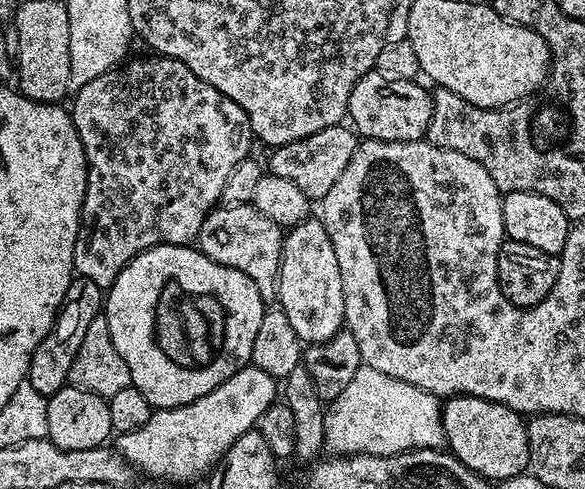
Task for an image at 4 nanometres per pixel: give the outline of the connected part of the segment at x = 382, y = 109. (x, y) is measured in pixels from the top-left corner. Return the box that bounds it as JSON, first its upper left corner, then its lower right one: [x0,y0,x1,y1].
[347,69,433,142]

